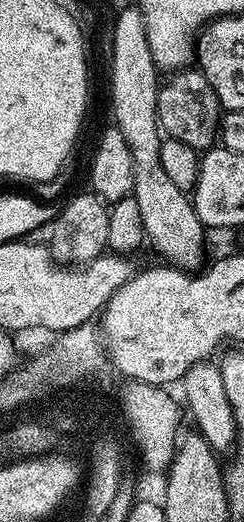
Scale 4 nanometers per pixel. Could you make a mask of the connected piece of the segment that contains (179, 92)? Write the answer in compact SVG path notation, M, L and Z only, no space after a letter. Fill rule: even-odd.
M194 66L167 75L158 90L158 126L169 139L184 142L196 150L215 147L220 136L220 121L224 115L216 90L208 86L208 78Z

